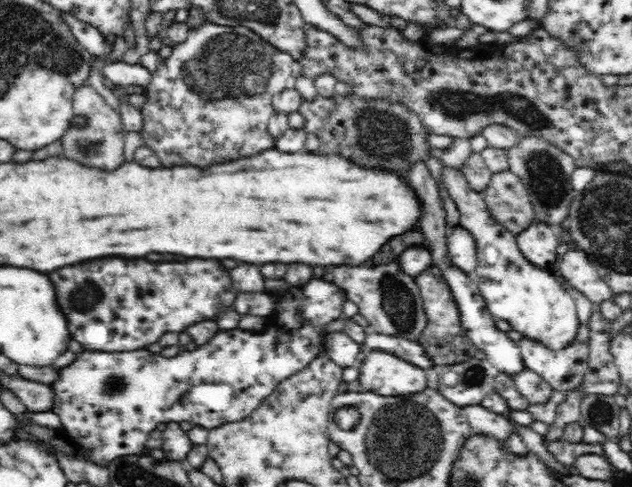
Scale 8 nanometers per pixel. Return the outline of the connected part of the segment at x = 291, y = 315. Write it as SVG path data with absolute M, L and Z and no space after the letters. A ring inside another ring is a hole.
M311 277L303 284L282 281L278 289L268 293L274 301L274 311L264 319L261 332L239 327L220 330L194 351L180 351L176 357L162 357L147 348L138 351L88 350L76 353L76 359L60 369L60 377L51 385L54 393L52 412L60 418L61 433L75 447L83 450L86 460L105 467L124 454L141 454L158 423L188 421L193 426L216 429L224 424L246 420L277 389L277 386L302 372L310 362L322 355L330 325L342 317L346 292L330 277Z

